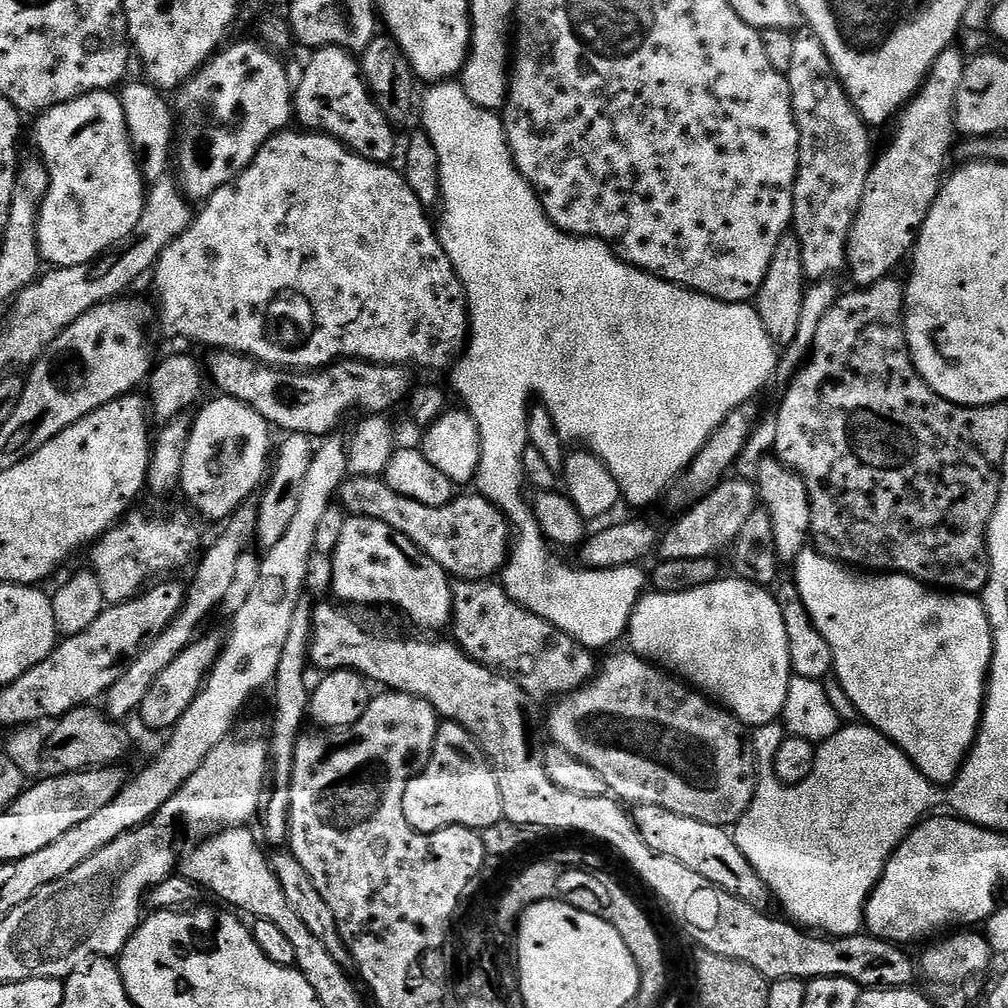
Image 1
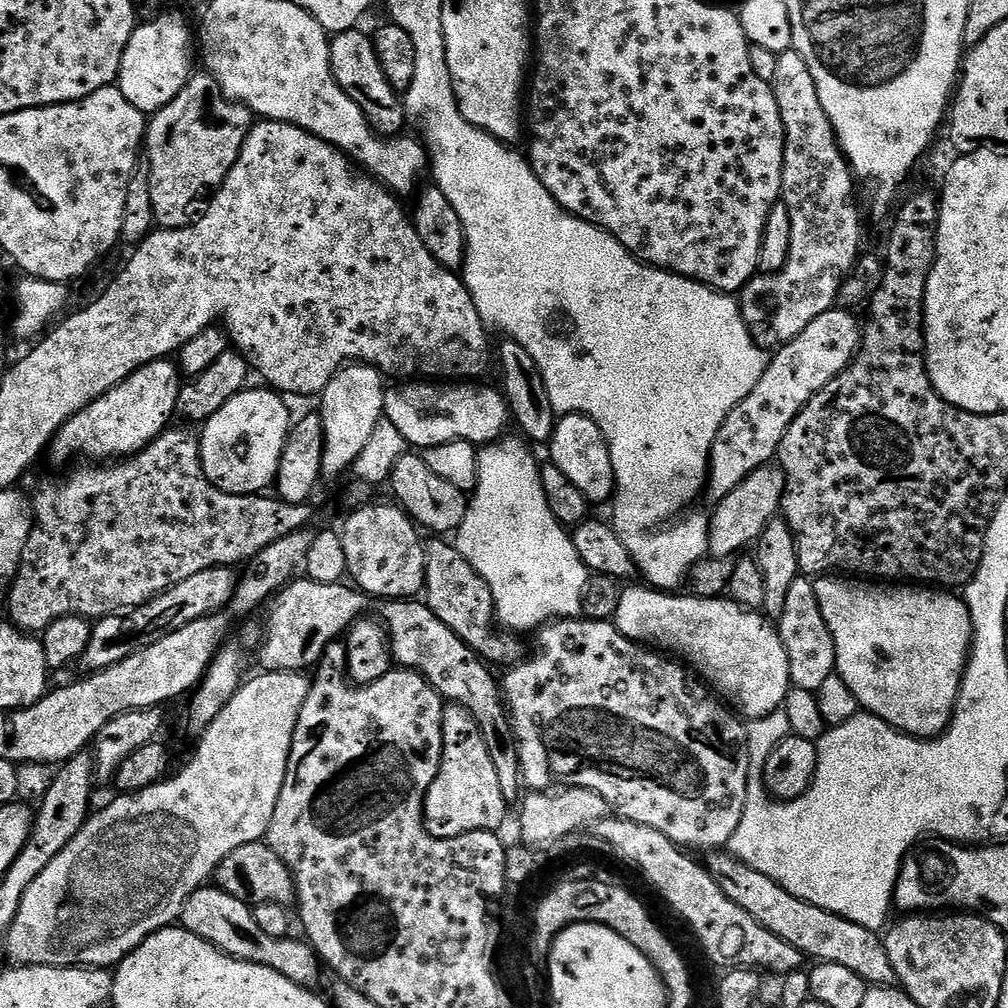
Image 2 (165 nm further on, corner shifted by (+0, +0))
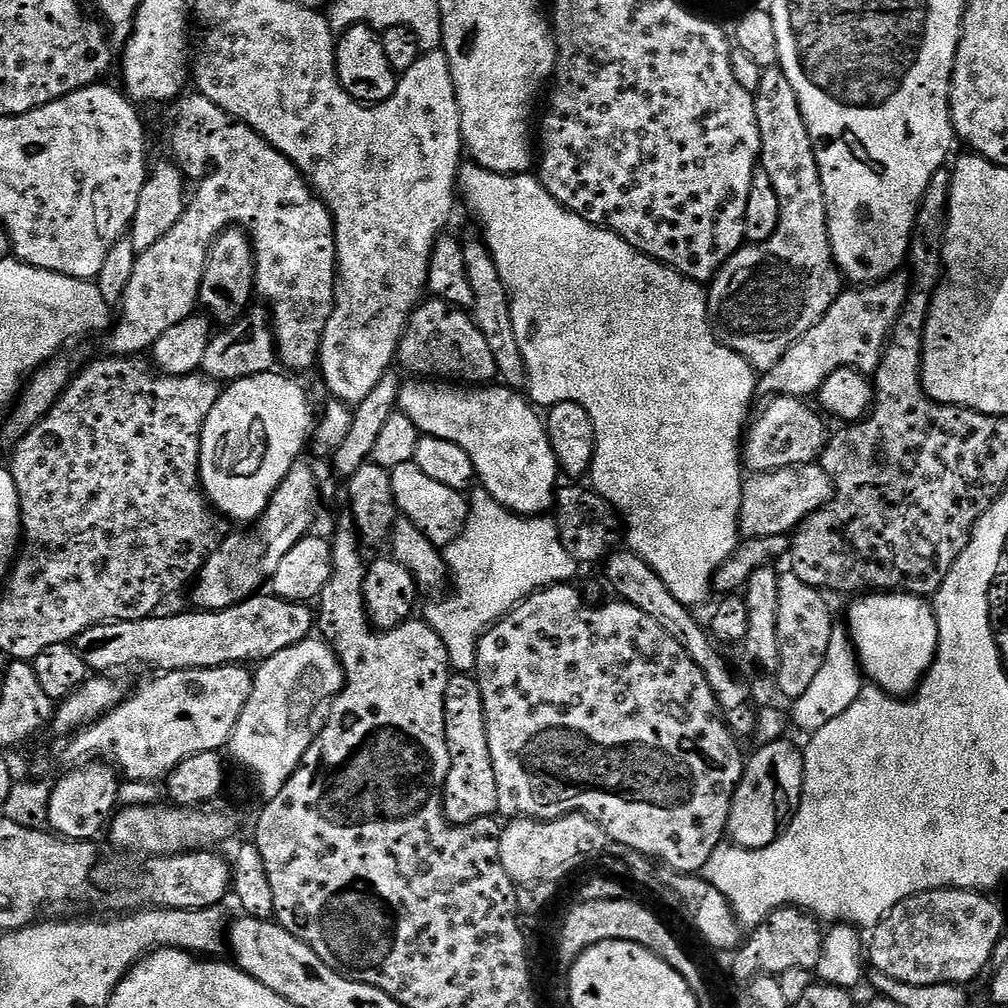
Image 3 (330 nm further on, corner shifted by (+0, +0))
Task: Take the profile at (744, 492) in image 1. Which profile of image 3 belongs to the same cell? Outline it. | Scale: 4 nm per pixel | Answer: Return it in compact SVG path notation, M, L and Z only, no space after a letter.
M818 462L749 475L744 482L740 507L740 535L744 538L770 538L795 533L807 516L832 499L832 494L832 480Z

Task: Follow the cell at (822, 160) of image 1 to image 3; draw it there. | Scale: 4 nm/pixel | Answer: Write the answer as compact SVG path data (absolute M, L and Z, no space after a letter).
M773 66L764 70L762 82L754 95L758 130L762 138L759 167L766 174L770 174L770 182L774 182L774 191L778 194L780 221L778 230L774 230L769 240L761 244L745 243L744 247L739 248L712 277L707 289L708 318L710 327L720 343L734 350L739 356L744 356L753 368L767 370L784 357L791 344L798 342L798 338L802 338L802 334L806 334L810 326L820 321L826 310L830 310L832 303L841 294L842 277L840 268L832 258L822 178L818 170L816 151L806 130L802 110L798 106L798 94L794 94L790 78L786 78L779 66Z

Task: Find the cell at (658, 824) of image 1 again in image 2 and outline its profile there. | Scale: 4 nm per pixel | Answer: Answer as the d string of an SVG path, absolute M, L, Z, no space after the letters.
M712 850L707 853L706 867L708 873L718 882L722 894L730 898L742 910L754 918L770 934L782 938L782 942L790 942L794 950L812 962L821 964L837 964L846 966L850 974L858 974L869 986L892 986L897 983L894 966L890 966L890 958L884 949L884 942L879 931L858 926L858 922L850 922L830 910L822 910L822 906L814 906L794 894L790 894L774 878L766 878L758 870L746 866L735 856L724 850Z

